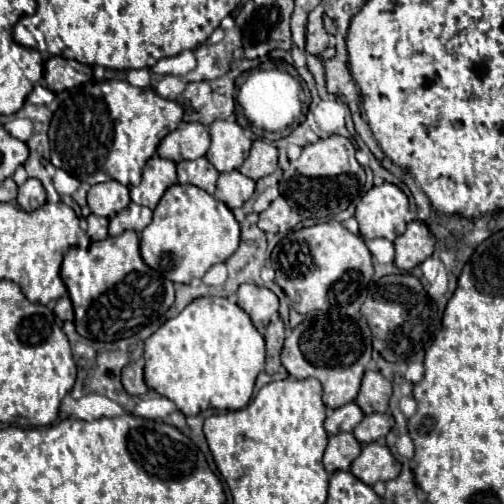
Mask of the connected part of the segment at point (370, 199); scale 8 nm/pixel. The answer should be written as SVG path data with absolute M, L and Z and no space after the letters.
M384 182L362 196L354 218L360 224L360 236L394 240L410 222L408 198L398 186Z

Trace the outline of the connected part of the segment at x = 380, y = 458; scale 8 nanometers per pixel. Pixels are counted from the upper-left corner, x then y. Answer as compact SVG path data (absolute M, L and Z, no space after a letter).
M370 442L362 448L362 452L354 460L350 472L364 484L372 486L378 480L388 482L388 480L396 478L400 474L400 462L392 456L392 452L386 446L382 446L378 442Z

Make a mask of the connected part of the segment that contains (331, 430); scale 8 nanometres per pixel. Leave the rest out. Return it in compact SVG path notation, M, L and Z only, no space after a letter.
M350 402L342 408L332 410L326 420L324 420L324 428L328 434L338 434L338 432L352 432L356 428L356 424L364 418L362 410L358 408L358 404Z

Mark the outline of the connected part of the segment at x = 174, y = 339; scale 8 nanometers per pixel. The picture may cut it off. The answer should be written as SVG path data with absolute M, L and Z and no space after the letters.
M196 298L178 316L166 320L144 342L144 382L160 396L172 400L176 408L186 416L196 416L206 408L240 410L252 398L256 376L264 368L264 356L264 338L258 334L250 316L246 316L238 304L230 302L228 298Z

